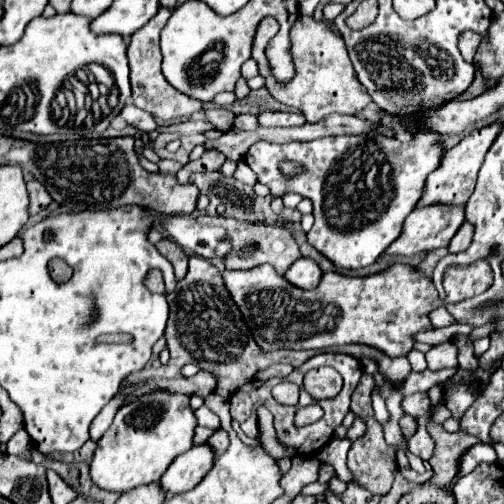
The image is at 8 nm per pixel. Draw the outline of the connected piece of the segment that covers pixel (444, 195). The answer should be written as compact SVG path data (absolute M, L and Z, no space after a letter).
M498 120L498 122L494 122L494 124L486 126L486 128L480 128L480 130L472 130L454 148L446 150L438 170L428 176L424 196L418 202L418 206L438 204L438 202L442 202L442 204L464 204L464 202L468 202L468 198L474 192L476 176L478 176L478 170L480 170L480 166L484 162L484 156L486 156L488 148L492 146L492 140L498 136L500 128L502 128L502 120Z

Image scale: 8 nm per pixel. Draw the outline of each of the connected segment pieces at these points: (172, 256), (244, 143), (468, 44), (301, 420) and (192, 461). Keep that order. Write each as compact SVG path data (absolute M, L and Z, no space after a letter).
M164 238L162 242L158 242L156 248L158 248L158 252L164 258L168 258L168 260L174 262L174 276L180 280L186 274L186 270L188 270L188 254L176 242L172 242L168 238Z
M230 130L226 134L222 134L218 140L208 140L206 148L218 148L226 158L230 160L240 160L244 156L244 152L258 142L256 130L252 132L240 132L240 130Z
M462 32L460 40L458 40L458 48L462 52L462 58L468 63L473 63L474 54L476 54L476 48L480 44L480 36L474 34L474 32Z
M317 403L301 408L296 412L296 424L312 424L322 418L322 408Z
M198 444L176 456L176 460L168 466L160 484L166 492L188 492L192 490L204 474L214 466L214 450L210 444Z

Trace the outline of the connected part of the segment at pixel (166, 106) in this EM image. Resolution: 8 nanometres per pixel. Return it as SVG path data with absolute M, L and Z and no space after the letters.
M160 8L158 14L144 24L138 32L132 34L130 38L130 46L128 46L128 60L130 60L130 84L132 84L132 104L136 108L142 108L146 112L150 112L154 118L164 120L164 122L172 122L172 120L180 120L184 116L192 116L194 112L202 110L200 100L192 100L190 96L184 96L182 92L176 92L176 88L172 88L166 80L164 74L160 70L160 30L164 28L164 24L168 22L172 10L170 8Z

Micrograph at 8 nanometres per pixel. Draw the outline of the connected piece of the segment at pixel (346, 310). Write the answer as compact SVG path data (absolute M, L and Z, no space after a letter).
M262 264L250 270L226 270L224 284L230 290L232 300L240 308L244 322L248 324L256 344L264 352L272 350L318 350L342 344L366 344L390 358L408 356L412 346L416 344L414 336L418 332L432 330L432 322L428 314L440 306L438 292L432 280L414 266L408 264L392 264L390 268L370 274L370 276L342 276L338 272L326 272L320 284L314 290L302 290L292 284L284 276L280 276L270 264Z

